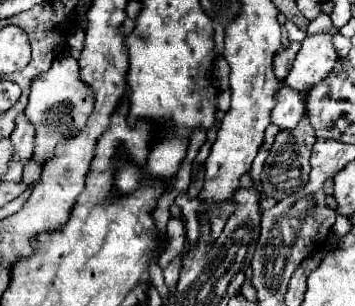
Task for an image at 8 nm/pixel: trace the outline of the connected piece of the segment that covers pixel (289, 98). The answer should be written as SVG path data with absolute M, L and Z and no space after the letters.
M286 81L278 83L278 91L274 95L276 105L272 109L272 123L276 123L280 129L292 129L300 121L300 115L304 111L300 103L300 95L286 85Z

